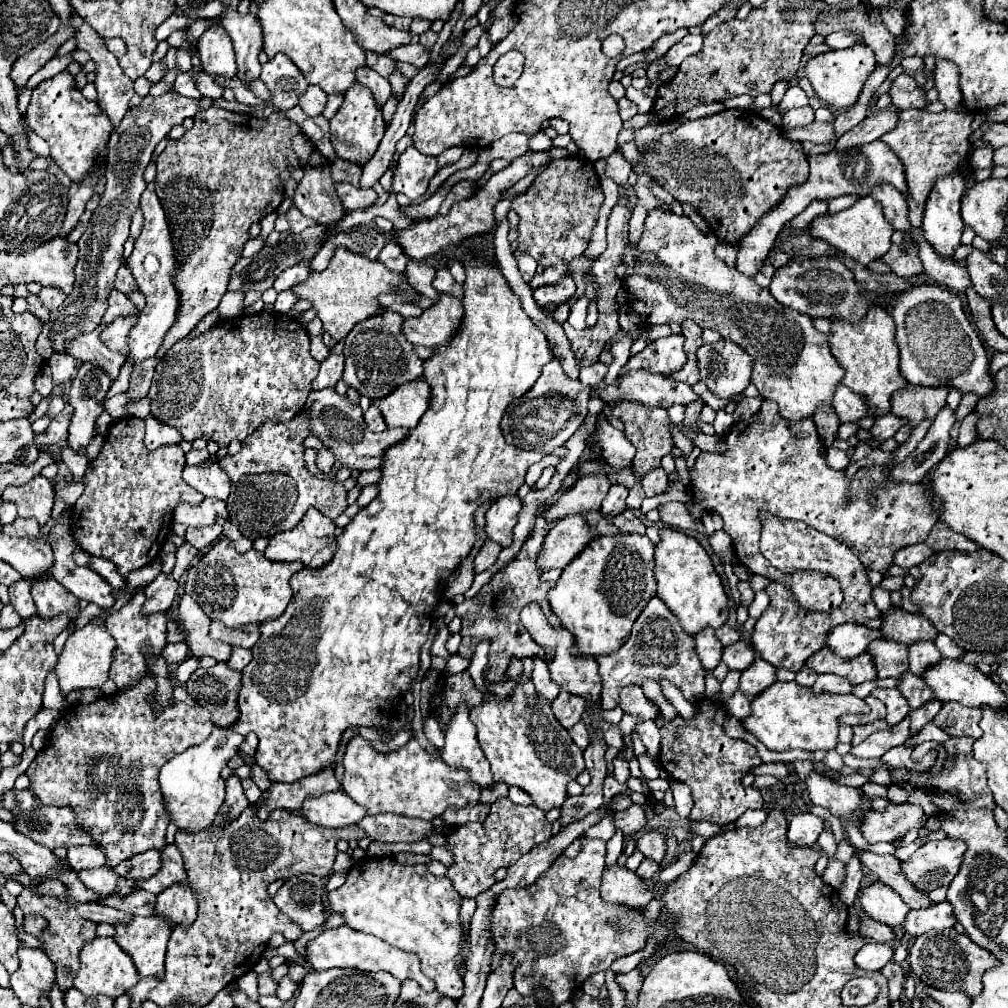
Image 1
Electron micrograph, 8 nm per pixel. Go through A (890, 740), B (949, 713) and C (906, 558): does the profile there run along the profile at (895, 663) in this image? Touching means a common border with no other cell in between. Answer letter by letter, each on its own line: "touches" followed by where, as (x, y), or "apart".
A: apart
B: apart
C: apart

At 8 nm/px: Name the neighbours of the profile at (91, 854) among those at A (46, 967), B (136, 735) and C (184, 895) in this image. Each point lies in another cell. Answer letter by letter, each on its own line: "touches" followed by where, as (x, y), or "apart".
A: apart
B: touches (105, 853)
C: apart

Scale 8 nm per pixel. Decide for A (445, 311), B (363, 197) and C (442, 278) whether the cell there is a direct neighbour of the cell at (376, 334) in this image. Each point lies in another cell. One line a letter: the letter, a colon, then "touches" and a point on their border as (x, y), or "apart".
A: touches (404, 335)
B: apart
C: apart

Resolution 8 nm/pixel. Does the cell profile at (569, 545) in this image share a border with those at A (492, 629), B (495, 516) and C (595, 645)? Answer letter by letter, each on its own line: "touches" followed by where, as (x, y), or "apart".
A: touches (540, 549)
B: apart
C: touches (580, 551)

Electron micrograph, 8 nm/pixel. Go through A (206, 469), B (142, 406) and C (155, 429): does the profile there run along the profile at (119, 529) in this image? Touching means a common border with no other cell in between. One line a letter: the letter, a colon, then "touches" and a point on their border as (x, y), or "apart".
A: touches (190, 484)
B: touches (136, 416)
C: touches (155, 448)

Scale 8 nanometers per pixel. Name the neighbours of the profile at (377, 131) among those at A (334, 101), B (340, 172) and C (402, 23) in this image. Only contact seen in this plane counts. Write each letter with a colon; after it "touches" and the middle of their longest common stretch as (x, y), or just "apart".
A: touches (339, 108)
B: touches (348, 160)
C: apart

